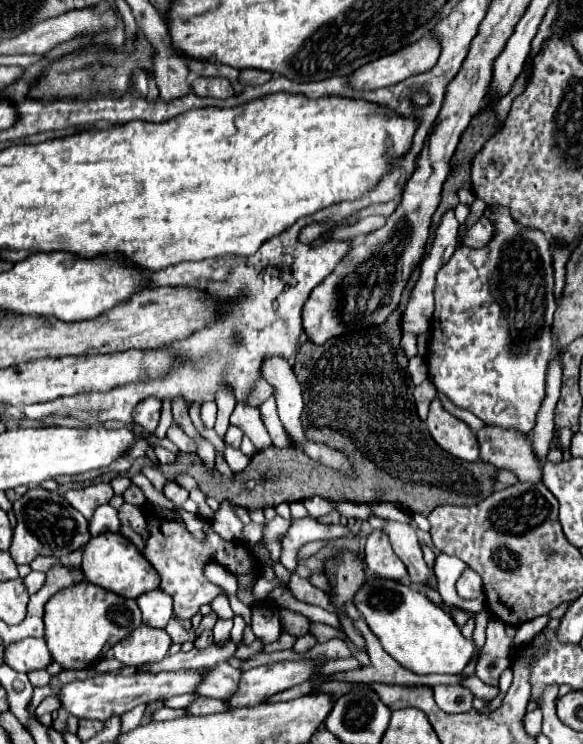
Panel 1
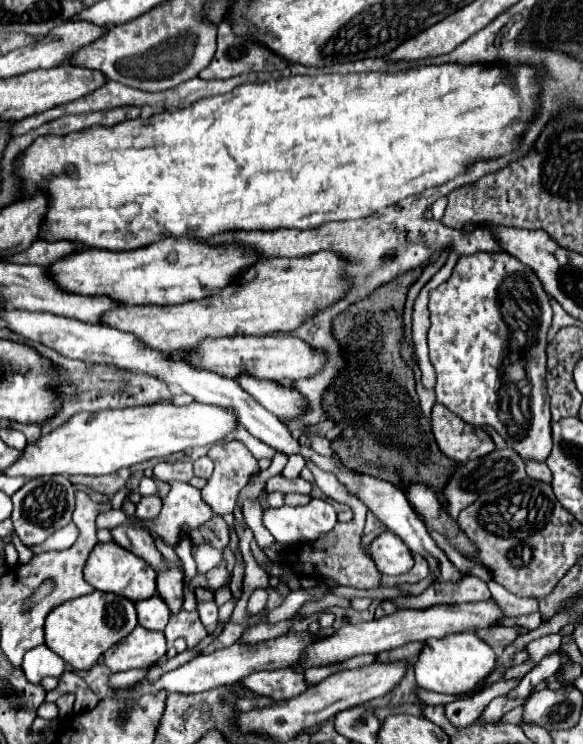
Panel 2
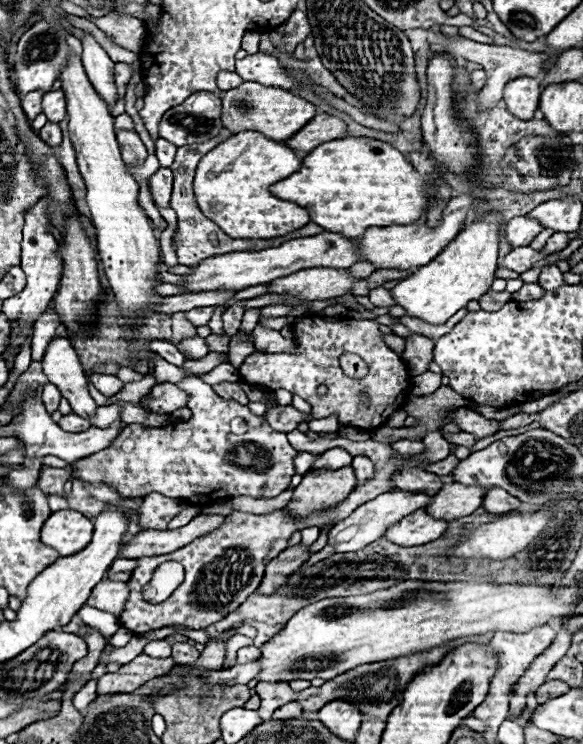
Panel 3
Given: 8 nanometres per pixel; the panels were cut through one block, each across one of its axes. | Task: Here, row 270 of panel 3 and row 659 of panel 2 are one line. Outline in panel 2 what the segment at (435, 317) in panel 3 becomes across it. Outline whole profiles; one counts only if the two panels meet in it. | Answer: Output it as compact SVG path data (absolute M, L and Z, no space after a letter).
M458 632L458 634L448 634L444 638L430 638L424 642L424 648L420 650L414 662L416 684L420 688L442 692L442 694L470 692L480 678L490 674L494 664L496 664L494 650L484 640L480 640L474 632Z

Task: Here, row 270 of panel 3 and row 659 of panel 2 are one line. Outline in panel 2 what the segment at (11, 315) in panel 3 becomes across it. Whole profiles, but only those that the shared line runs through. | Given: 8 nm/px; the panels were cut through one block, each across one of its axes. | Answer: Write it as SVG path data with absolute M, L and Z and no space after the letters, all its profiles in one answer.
M46 644L36 646L32 650L28 650L28 654L24 656L24 674L28 678L28 682L38 684L42 678L46 676L60 676L66 668L66 664L60 660L58 654L52 654L52 650L48 650Z

